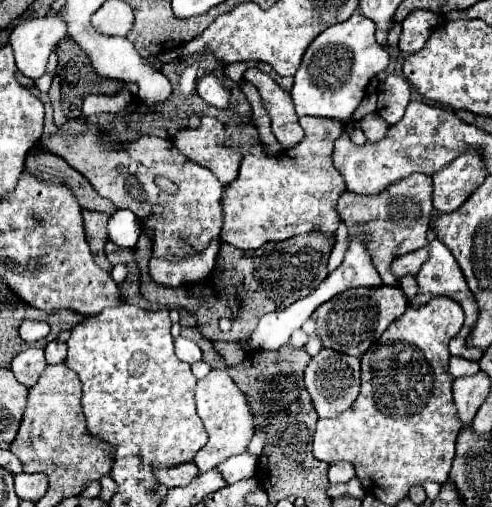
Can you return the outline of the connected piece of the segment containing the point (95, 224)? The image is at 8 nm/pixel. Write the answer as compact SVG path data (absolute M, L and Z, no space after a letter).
M84 211L82 217L84 217L86 241L90 245L90 251L92 251L92 257L96 261L96 265L106 269L106 271L110 271L112 265L106 261L106 255L104 255L104 245L108 241L106 225L108 225L110 217L104 215L104 213L92 213L92 211Z

